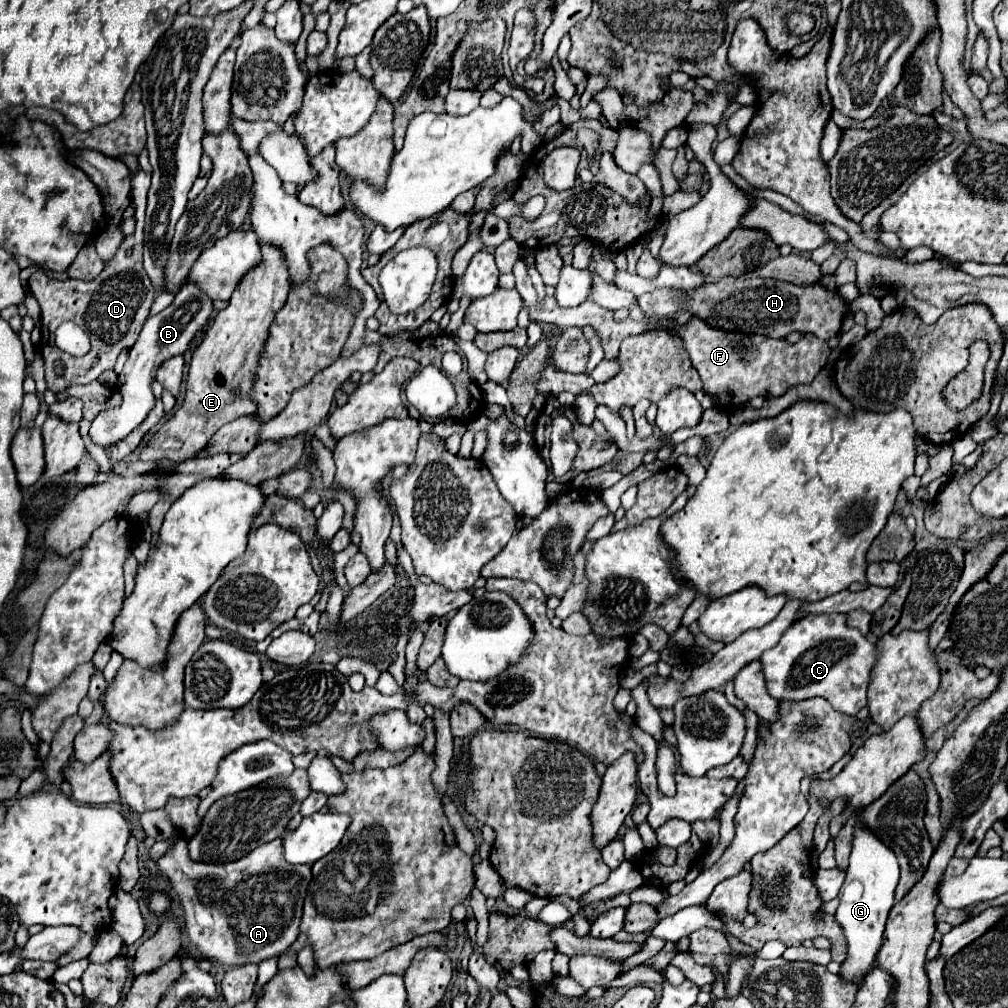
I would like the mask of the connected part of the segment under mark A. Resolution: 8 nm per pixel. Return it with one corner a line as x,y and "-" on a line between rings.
174,839
172,849
162,855
160,871
170,879
178,901
184,911
186,931
190,945
194,945
208,961
226,967
238,967
246,963
260,963
270,957
284,953
298,937
302,903
306,897
308,883
312,879
310,865
292,865
282,857
280,839
256,847
244,859
226,865
206,865
194,863
188,857
188,847
184,839

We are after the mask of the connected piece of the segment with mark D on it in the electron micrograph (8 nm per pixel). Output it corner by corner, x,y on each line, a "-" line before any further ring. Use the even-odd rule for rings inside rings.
138,171
132,175
132,203
136,207
136,233
132,237
126,237
122,247
132,247
132,255
128,257
124,249
116,253
116,257
106,263
104,271
94,281
58,281
48,279
44,273
34,273
28,281
28,287
36,301
40,303
40,319
42,319
42,359
46,367
46,381
52,391
64,391
70,385
82,385
98,379
106,369
112,369
120,351
124,347
132,347
138,339
138,333
148,317
150,303
154,299
154,287
144,271
142,265
142,227
144,227
144,209
146,209
146,193
150,187
150,175
144,171
-
64,321
74,321
80,325
92,341
90,351
84,357
72,357
68,359
68,353
56,351
52,345
52,337
56,327
60,327
-
96,355
102,359
96,361
-
54,361
64,363
62,373
52,373

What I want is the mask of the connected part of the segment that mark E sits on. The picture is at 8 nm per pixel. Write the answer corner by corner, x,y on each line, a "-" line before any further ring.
266,243
262,245
262,263
254,267
236,287
230,303
226,309
222,309
214,323
208,327
204,341
198,345
198,349
192,355
192,363
188,369
188,379
186,379
186,397
182,405
176,409
174,415
150,437
148,445
142,447
140,451
140,461
158,461
158,459
170,459
170,461
186,461
194,455
198,455
206,445
210,443
212,435
224,425
230,423
242,415
252,415
256,411
256,403
250,397
254,381
256,381
256,371
260,367
260,353
264,351
264,343
268,339
268,327
272,325
272,319
276,317
276,311
286,303
288,291
290,291
290,281
288,281
288,271
282,253

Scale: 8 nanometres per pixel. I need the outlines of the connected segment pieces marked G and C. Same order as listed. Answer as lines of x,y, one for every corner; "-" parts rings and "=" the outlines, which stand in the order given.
856,827
854,843
852,843
852,855
850,865
846,869
844,885
838,893
840,905
836,909
836,921
844,931
846,943
848,943
848,955
840,965
838,977
848,983
858,983
872,967
878,965
876,955
880,953
882,941
884,941
884,927
888,913
894,905
894,891
898,885
898,861
888,847
876,839
868,829
=
846,613
806,615
788,627
776,647
760,657
768,691
774,699
800,701
820,695
828,699
836,711
848,715
856,715
866,705
866,691
876,659
878,645
868,641
860,629
850,627

